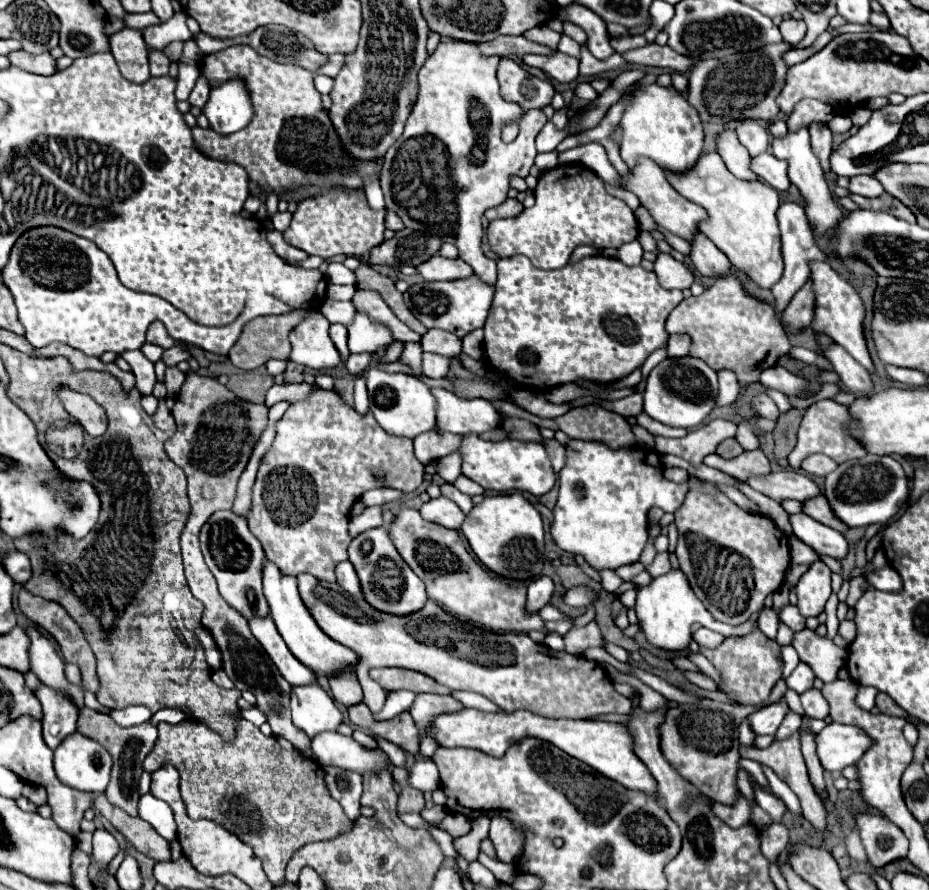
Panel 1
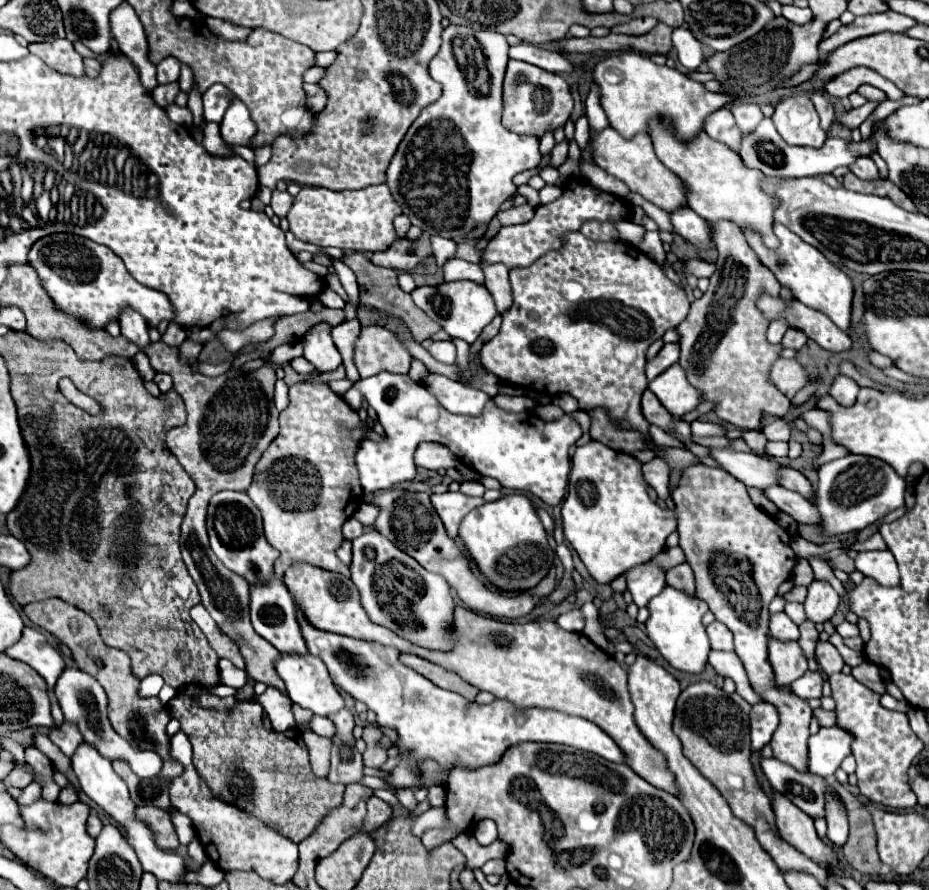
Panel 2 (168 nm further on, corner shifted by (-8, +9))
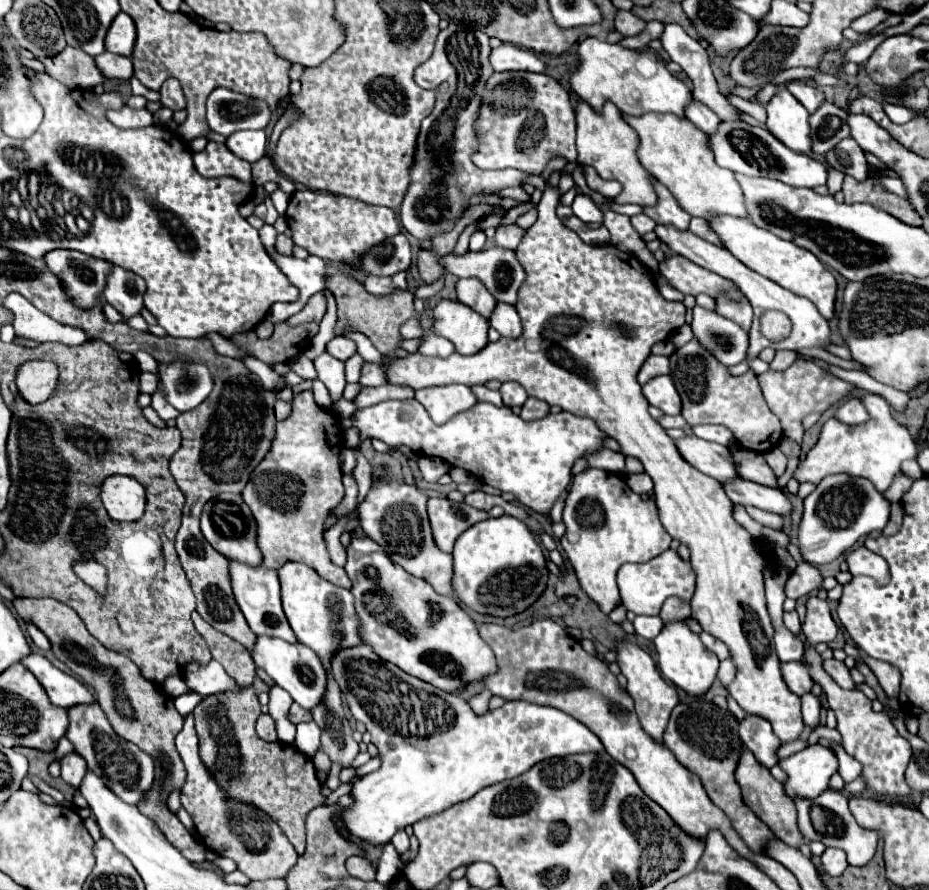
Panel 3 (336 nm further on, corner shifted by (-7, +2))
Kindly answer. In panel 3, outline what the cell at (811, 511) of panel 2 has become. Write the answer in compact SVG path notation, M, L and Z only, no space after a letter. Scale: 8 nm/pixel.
M733 478L733 480L721 482L721 484L723 484L727 496L731 498L731 502L735 502L735 504L755 506L755 508L775 512L775 514L789 514L791 512L791 502L777 488L769 488L769 486L749 482L743 478Z

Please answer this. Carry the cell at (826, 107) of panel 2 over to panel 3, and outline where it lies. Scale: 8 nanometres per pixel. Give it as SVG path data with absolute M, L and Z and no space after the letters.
M791 80L791 82L787 82L787 90L807 108L809 114L813 114L819 108L819 104L825 100L825 96L823 96L821 90L817 90L815 86L811 86L811 84L803 82L803 80Z

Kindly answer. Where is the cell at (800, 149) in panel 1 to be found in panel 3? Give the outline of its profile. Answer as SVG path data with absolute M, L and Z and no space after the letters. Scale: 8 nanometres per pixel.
M781 88L775 92L771 102L765 106L767 110L767 128L773 136L777 136L791 150L805 154L811 152L811 136L809 136L809 112L801 106L789 90Z

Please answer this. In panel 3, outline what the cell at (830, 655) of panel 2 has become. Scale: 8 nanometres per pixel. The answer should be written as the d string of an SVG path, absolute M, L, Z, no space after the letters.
M831 658L831 660L825 660L823 664L825 664L827 674L831 674L831 678L833 678L841 688L845 688L845 690L855 690L855 688L857 688L857 684L853 682L853 678L851 678L851 674L849 674L849 668L847 668L843 662Z

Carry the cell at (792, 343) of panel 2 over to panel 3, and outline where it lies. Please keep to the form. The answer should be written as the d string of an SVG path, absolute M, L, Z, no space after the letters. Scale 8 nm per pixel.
M779 350L773 358L773 362L769 364L771 370L787 370L793 362L795 362L797 354L795 352L789 352L789 350Z

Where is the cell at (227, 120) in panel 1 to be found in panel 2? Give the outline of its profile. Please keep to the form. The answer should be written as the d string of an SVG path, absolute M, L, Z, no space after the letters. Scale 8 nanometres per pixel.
M232 99L230 107L226 109L220 123L220 133L222 139L232 145L248 145L252 135L256 133L256 125L252 123L250 113L240 99Z

